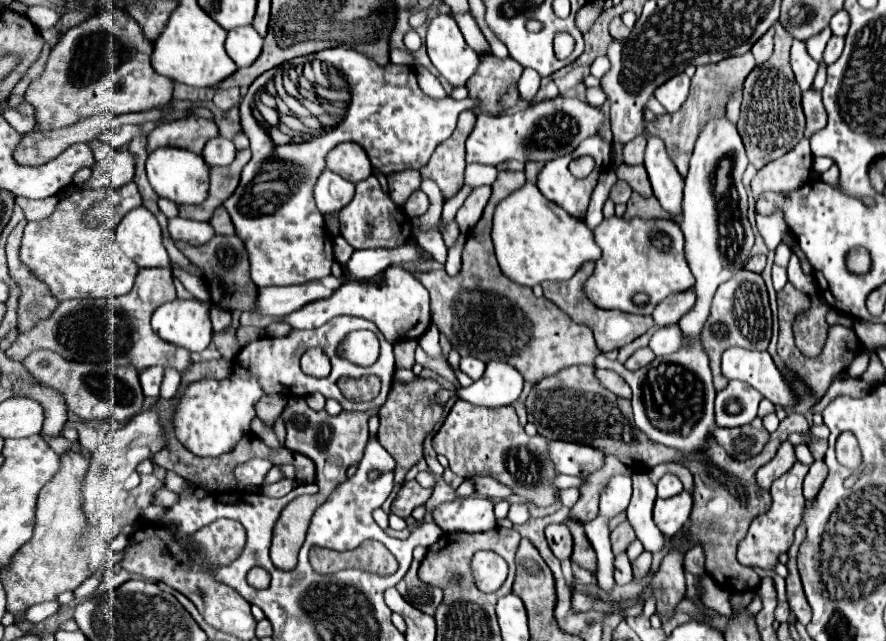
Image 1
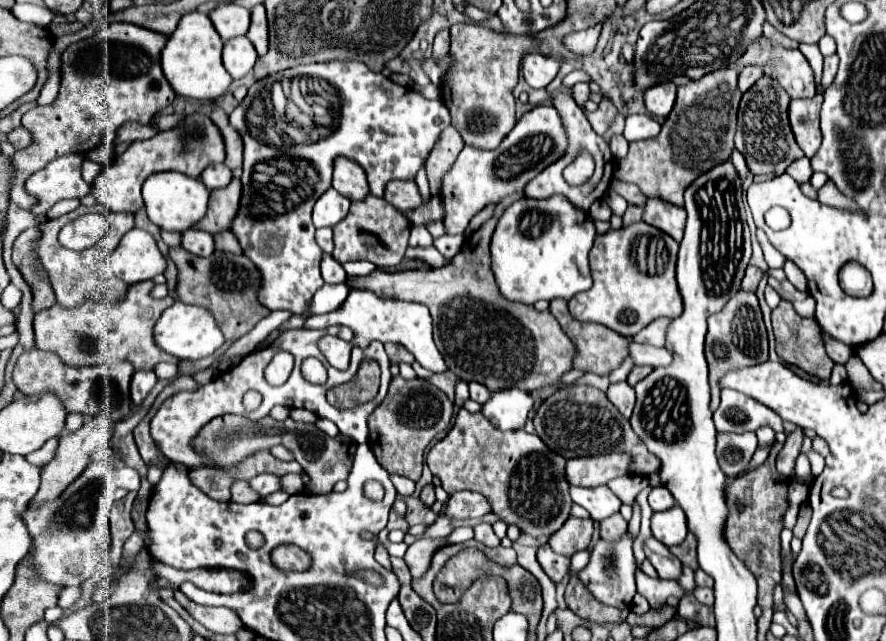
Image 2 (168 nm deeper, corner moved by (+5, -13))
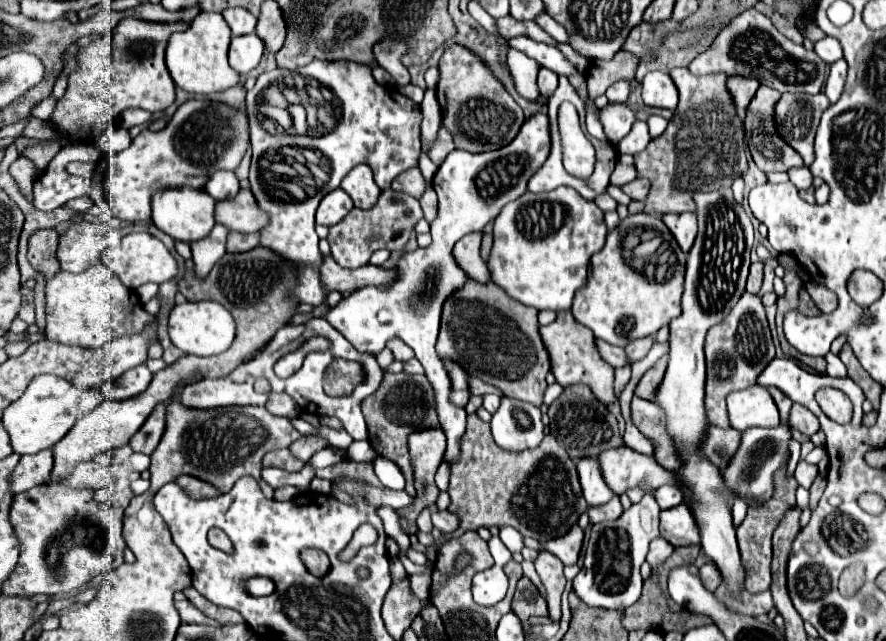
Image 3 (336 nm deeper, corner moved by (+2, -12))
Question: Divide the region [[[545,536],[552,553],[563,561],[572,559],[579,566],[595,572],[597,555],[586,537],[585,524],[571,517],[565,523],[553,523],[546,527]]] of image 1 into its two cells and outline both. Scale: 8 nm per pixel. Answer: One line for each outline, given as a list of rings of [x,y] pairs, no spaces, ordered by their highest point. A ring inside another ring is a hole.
[[[571,517],[565,520],[566,526],[570,529],[574,540],[572,561],[577,562],[579,566],[595,572],[597,565],[597,555],[592,547],[592,543],[586,537],[585,524]]]
[[[553,523],[546,527],[545,536],[552,553],[563,561],[570,559],[573,553],[574,540],[565,523]]]

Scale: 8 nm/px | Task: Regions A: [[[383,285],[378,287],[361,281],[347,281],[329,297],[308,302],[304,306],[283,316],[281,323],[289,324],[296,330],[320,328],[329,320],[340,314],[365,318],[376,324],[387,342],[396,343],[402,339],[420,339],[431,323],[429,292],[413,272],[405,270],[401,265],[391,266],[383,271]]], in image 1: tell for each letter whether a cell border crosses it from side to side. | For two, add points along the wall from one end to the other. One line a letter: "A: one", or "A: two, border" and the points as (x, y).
A: one

